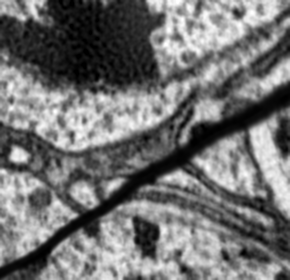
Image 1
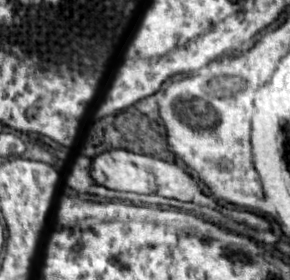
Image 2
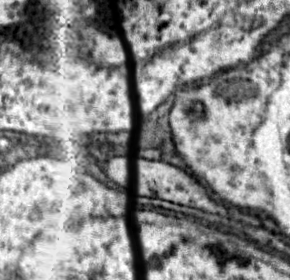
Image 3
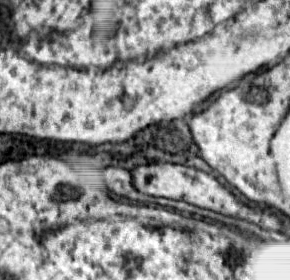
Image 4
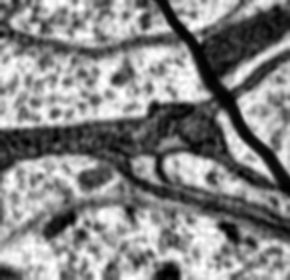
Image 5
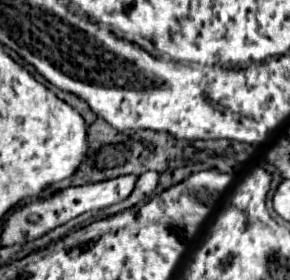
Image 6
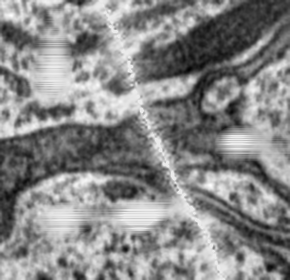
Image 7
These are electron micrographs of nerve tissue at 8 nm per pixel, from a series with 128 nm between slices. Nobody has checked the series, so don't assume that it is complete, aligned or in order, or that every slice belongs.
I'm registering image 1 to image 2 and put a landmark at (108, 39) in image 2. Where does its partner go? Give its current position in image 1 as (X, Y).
(96, 44)

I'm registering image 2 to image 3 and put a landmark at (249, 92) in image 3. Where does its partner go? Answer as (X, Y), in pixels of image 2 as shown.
(249, 89)

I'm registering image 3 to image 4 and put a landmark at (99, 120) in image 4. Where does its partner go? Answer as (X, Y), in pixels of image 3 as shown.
(117, 111)

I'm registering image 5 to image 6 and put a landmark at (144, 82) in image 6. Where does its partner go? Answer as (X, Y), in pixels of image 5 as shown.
(173, 57)

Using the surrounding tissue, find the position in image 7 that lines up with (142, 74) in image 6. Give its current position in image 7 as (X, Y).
(158, 58)

